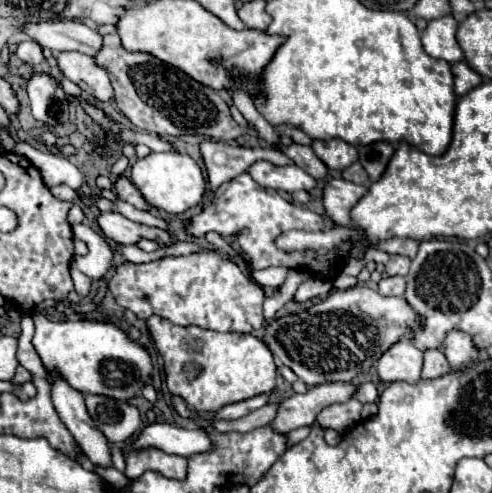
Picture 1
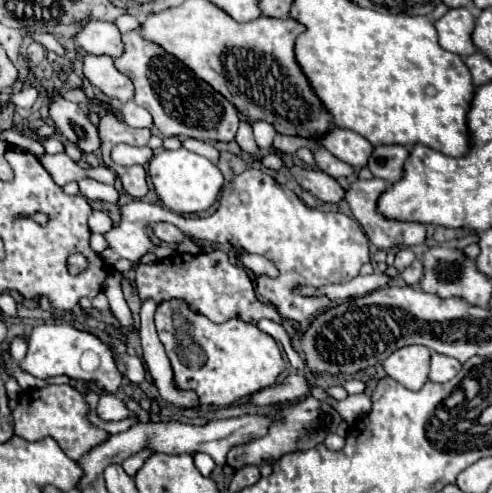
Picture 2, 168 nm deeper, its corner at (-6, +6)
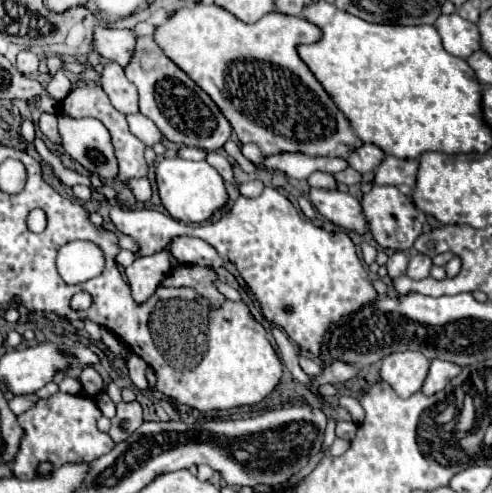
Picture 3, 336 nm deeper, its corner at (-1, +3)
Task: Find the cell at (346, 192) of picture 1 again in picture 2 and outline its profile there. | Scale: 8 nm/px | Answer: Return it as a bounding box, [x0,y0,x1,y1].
[346,178,426,250]

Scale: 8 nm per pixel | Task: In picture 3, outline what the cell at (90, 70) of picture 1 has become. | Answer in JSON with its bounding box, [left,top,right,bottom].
[99,63,137,113]

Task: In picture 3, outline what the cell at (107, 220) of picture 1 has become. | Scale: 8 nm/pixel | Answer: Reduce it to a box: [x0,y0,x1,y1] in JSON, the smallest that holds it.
[169,237,223,267]

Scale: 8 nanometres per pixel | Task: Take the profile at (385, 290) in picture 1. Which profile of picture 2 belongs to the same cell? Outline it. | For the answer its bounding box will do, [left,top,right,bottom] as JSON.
[400,258,424,286]

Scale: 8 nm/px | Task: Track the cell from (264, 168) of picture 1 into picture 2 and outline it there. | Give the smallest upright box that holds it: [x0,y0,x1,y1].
[290,168,346,204]

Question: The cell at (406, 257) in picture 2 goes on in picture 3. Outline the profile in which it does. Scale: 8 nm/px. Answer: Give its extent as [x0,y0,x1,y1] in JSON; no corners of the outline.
[387,251,409,279]

